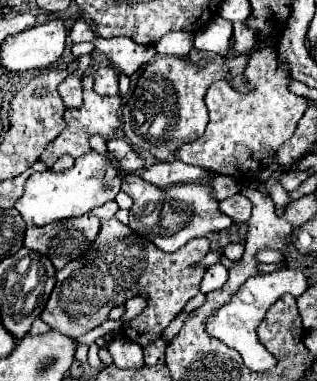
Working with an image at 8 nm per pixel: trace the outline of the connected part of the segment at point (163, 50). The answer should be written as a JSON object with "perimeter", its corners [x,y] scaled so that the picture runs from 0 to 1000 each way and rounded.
{"perimeter":[[[533,84],[508,110],[495,110],[489,131],[502,147],[584,152],[609,126],[609,100],[609,84]]]}

